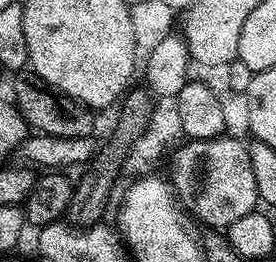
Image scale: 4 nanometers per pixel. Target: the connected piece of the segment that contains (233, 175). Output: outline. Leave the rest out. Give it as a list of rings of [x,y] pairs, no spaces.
[[[222,136],[213,140],[182,142],[171,155],[171,185],[184,205],[215,229],[226,229],[258,204],[256,179],[246,144]]]

